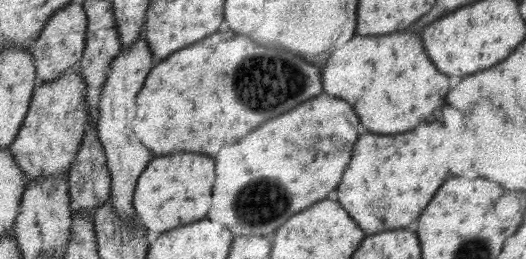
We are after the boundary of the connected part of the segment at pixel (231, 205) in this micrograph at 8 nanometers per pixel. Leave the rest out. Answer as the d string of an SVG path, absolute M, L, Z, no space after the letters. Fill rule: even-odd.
M321 94L285 116L265 122L257 132L245 136L245 140L225 146L215 158L217 184L209 220L225 224L235 238L275 234L291 216L325 200L331 190L337 190L351 162L355 142L361 136L359 122L351 104Z

